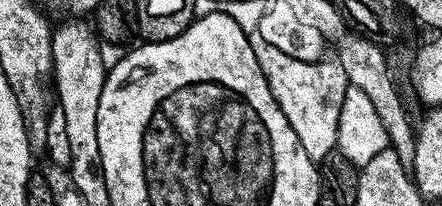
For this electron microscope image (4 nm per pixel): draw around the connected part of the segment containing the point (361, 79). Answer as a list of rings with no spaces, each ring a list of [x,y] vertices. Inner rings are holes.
[[[362,33],[353,34],[343,34],[337,40],[336,62],[344,69],[347,84],[360,89],[360,93],[364,93],[368,101],[372,101],[372,109],[376,109],[376,117],[380,117],[380,125],[384,125],[389,146],[398,154],[400,161],[407,165],[413,164],[416,127],[413,122],[410,124],[410,117],[398,97],[393,81],[390,80],[390,71],[386,68],[386,55],[382,52],[385,50],[373,38]]]

